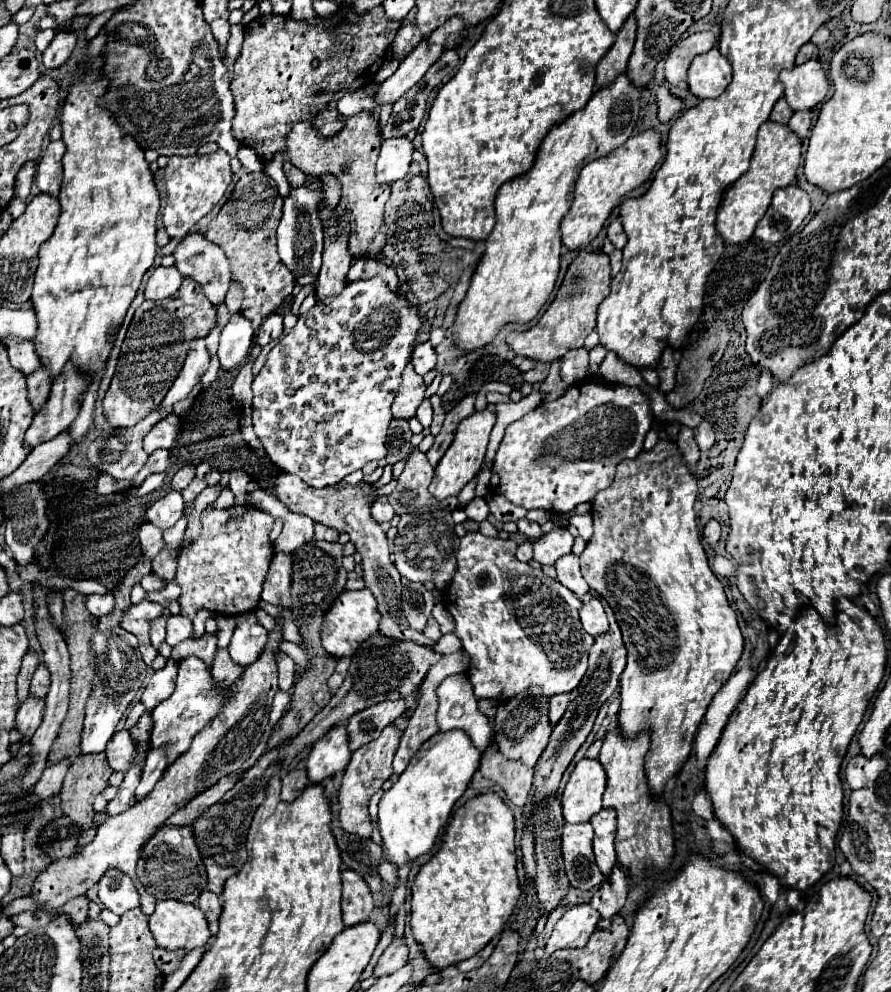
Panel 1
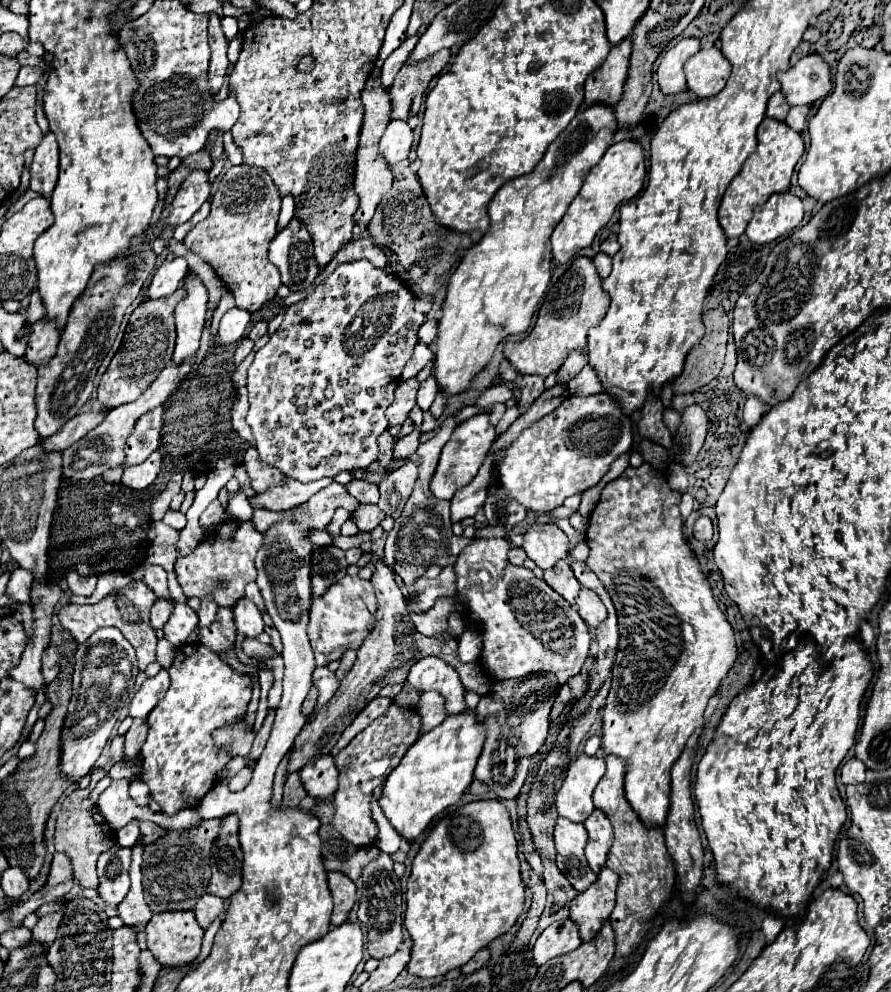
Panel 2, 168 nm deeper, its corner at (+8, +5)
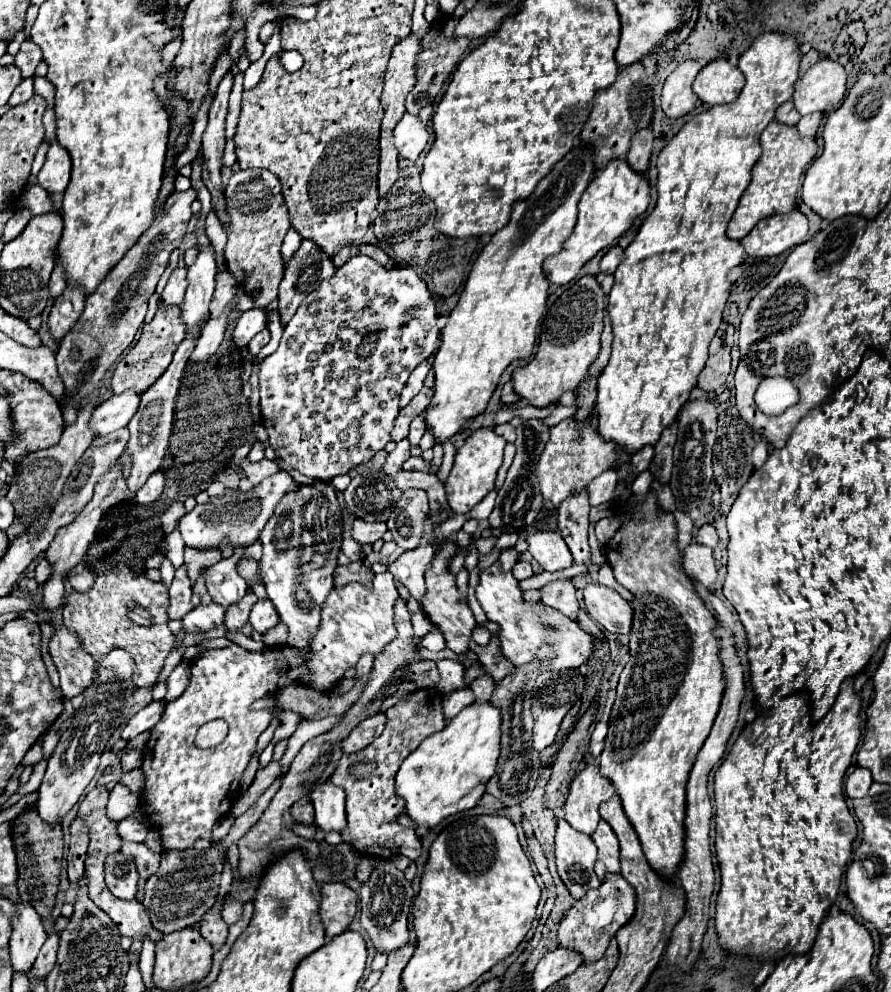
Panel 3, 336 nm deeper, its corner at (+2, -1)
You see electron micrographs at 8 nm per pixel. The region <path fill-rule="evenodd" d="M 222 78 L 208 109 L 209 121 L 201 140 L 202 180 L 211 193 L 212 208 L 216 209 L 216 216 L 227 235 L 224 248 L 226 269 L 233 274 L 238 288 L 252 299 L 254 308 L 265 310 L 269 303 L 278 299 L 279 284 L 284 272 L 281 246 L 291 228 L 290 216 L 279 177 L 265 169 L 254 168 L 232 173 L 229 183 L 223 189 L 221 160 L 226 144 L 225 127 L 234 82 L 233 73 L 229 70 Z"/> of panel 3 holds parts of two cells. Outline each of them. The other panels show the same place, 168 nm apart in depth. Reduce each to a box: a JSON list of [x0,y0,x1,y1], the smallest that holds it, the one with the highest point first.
[[201,70,234,224],[223,169,291,309]]

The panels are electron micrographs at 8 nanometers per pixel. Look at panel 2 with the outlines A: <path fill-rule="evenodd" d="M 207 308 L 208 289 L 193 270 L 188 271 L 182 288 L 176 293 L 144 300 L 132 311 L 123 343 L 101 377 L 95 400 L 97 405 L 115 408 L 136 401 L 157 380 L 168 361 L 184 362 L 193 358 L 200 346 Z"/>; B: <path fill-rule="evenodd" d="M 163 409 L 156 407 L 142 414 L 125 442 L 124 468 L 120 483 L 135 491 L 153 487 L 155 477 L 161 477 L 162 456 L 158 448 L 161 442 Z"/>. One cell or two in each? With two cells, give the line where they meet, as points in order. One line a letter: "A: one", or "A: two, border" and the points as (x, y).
A: two, border (182, 288), (184, 295), (173, 310), (175, 344), (172, 359)
B: two, border (157, 450), (155, 449), (142, 462), (124, 468)

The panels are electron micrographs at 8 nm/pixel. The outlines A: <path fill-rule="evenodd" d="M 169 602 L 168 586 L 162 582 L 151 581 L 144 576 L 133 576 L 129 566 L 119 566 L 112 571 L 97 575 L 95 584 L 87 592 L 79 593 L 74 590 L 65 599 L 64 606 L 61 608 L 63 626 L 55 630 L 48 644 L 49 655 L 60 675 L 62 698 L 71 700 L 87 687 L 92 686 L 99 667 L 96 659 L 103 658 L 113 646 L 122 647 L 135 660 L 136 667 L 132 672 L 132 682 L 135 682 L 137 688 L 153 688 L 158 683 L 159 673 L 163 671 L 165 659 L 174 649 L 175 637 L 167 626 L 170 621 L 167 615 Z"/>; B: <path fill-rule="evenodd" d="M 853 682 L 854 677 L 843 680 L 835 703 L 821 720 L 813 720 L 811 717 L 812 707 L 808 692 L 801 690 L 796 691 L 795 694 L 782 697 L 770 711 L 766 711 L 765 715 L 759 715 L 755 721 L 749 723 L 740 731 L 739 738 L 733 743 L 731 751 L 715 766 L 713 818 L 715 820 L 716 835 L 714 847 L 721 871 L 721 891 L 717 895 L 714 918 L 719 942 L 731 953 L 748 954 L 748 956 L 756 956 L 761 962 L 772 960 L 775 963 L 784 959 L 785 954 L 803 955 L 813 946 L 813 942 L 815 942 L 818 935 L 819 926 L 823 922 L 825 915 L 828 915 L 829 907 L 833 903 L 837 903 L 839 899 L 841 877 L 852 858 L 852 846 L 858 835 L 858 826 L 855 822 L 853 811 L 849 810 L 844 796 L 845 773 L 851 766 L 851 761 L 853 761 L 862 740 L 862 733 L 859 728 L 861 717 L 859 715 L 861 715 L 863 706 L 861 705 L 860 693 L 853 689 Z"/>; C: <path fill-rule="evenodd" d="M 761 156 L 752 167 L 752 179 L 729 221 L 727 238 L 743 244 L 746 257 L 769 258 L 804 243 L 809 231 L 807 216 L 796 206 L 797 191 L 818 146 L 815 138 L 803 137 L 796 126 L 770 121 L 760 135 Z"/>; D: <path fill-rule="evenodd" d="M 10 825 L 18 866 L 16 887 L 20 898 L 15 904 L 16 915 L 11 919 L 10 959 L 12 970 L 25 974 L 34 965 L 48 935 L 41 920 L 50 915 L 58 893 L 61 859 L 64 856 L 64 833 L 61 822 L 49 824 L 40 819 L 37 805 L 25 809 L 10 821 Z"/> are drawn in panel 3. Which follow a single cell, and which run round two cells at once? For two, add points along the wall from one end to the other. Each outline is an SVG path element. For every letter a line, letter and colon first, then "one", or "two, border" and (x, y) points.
A: two, border (63, 626), (76, 635), (79, 640), (79, 646), (95, 660)
B: one
C: two, border (796, 206), (786, 212), (771, 214), (759, 220), (740, 242)
D: two, border (20, 900), (28, 902), (42, 917)

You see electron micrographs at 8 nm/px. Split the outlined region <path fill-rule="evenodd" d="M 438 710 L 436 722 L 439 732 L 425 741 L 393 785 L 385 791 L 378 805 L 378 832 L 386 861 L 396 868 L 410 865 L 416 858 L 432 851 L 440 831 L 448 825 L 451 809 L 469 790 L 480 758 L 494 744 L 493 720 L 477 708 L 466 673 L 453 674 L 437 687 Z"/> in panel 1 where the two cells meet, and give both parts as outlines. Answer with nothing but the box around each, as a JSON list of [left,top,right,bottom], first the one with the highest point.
[[436,673,494,753],[377,730,481,869]]

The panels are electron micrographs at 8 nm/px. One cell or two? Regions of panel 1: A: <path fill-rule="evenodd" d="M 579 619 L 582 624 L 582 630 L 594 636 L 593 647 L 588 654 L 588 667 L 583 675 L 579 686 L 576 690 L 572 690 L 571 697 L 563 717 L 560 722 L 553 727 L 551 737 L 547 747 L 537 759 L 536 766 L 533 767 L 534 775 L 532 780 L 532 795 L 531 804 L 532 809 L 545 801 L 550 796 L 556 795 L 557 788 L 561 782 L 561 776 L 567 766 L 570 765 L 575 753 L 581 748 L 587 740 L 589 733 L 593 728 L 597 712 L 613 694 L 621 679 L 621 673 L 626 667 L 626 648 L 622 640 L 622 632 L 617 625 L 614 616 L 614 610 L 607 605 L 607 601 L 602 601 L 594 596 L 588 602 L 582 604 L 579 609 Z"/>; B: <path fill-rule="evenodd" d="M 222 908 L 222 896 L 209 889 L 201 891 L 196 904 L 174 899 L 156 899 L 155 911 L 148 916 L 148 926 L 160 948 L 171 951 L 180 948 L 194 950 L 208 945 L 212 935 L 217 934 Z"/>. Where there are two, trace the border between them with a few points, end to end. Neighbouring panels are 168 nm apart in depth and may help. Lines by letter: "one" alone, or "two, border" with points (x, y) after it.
A: two, border (602, 601), (609, 628), (594, 637)
B: two, border (195, 905), (204, 913), (211, 935)

